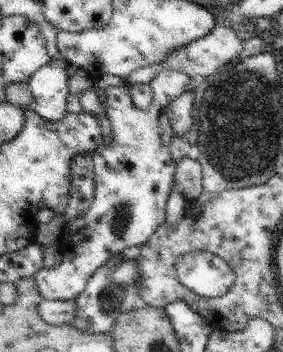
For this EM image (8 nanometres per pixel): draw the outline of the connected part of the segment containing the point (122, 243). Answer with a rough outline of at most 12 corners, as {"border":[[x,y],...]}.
{"border":[[172,69],[103,90],[113,141],[62,261],[33,276],[76,300],[97,269],[165,223],[177,165],[167,106],[197,81]]}

